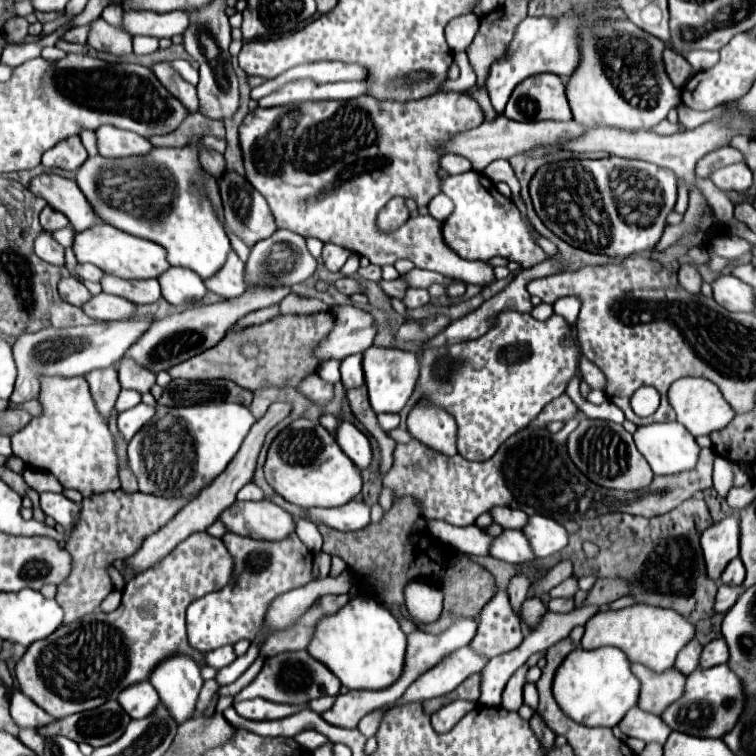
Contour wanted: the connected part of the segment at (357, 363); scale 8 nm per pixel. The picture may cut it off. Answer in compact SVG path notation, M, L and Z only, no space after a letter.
M350 354L342 360L340 364L340 374L342 374L342 384L348 388L358 388L364 380L362 372L362 354Z

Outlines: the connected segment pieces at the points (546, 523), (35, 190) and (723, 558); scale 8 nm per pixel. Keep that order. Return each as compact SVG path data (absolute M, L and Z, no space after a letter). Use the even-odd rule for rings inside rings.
M530 516L522 532L528 536L538 558L548 558L568 546L566 528L548 516Z
M42 174L30 182L30 192L44 198L54 210L62 212L76 232L102 222L102 218L90 210L90 202L86 202L86 196L78 190L74 180L58 174Z
M726 516L702 534L702 550L710 578L720 580L726 564L738 556L740 548L740 516Z

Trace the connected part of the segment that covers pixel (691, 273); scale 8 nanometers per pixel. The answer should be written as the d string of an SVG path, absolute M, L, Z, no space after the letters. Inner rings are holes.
M682 264L680 272L678 272L678 284L690 292L690 294L700 294L700 286L702 286L702 278L696 270L696 266L692 264Z

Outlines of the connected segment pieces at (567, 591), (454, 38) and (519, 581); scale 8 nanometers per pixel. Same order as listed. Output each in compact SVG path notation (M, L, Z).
M570 576L570 578L566 578L564 582L560 582L556 588L552 588L552 590L550 590L550 596L552 596L552 598L556 598L556 596L564 596L564 598L568 598L568 596L574 596L576 590L578 590L576 578Z
M464 14L446 26L446 40L452 52L464 52L470 46L478 32L478 22L480 18L476 14Z
M514 576L510 586L508 586L508 596L510 596L510 606L512 610L520 616L520 610L522 610L522 604L524 600L528 598L528 588L530 588L530 582L526 580L526 576Z

